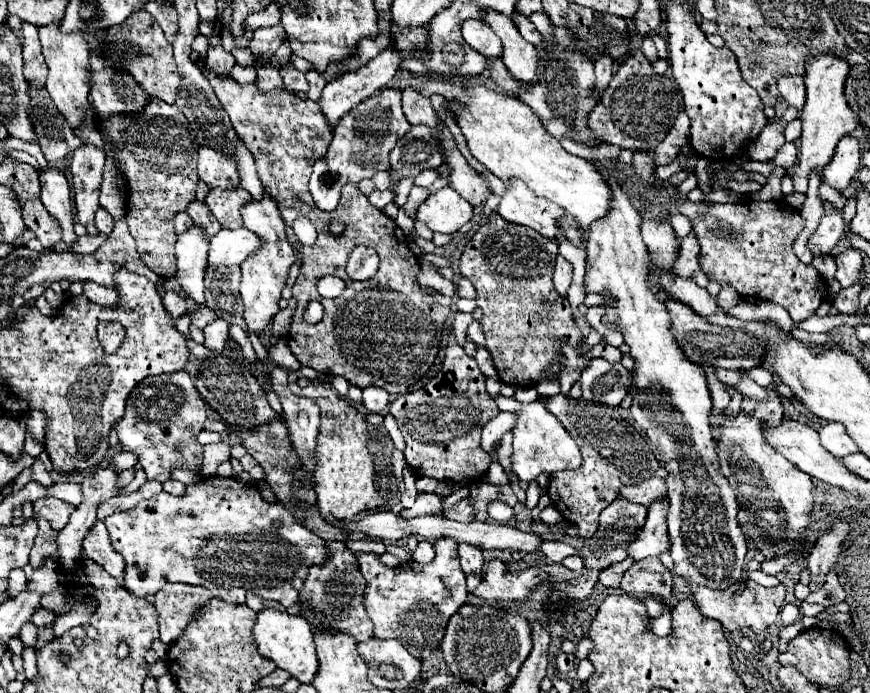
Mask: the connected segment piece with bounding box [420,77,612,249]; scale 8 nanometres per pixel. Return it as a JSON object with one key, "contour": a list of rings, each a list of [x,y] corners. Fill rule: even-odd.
{"contour":[[[440,77],[426,79],[420,93],[424,97],[438,93],[448,101],[448,109],[454,113],[470,153],[488,171],[492,171],[504,183],[514,177],[522,179],[536,195],[564,207],[568,211],[564,217],[564,227],[568,227],[570,241],[576,247],[586,249],[586,243],[576,243],[576,227],[590,227],[594,219],[600,219],[600,215],[608,211],[608,203],[612,199],[612,189],[608,183],[604,185],[602,175],[596,171],[596,167],[592,167],[592,163],[566,153],[560,141],[540,127],[540,121],[536,115],[532,115],[532,109],[510,95],[496,93],[484,85],[460,87],[442,81]]]}

